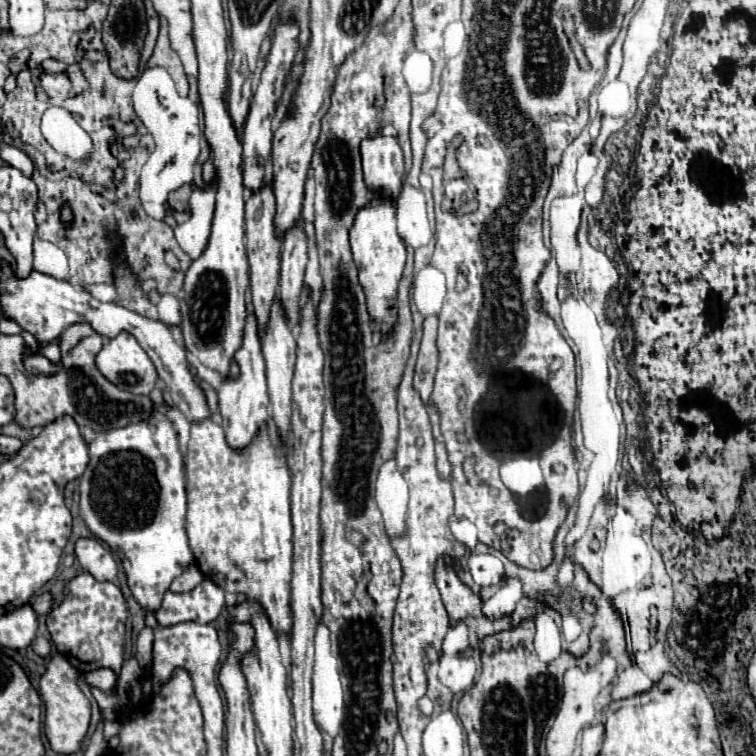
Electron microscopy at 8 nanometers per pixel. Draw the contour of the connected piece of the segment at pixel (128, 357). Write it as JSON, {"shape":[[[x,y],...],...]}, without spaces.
{"shape":[[[127,331],[107,339],[95,357],[97,369],[115,387],[135,395],[149,395],[155,389],[157,371],[137,339]]]}

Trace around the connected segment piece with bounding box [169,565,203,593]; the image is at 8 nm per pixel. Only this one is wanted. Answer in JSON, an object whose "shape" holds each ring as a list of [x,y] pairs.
{"shape":[[[191,565],[191,567],[187,567],[187,571],[181,577],[173,579],[169,591],[173,591],[173,593],[187,593],[187,591],[195,589],[201,581],[203,581],[201,571],[197,569],[197,565]]]}

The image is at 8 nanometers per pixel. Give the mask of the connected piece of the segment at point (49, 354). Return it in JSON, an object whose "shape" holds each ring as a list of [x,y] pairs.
{"shape":[[[49,343],[46,345],[42,345],[41,349],[39,350],[39,354],[47,357],[50,361],[57,363],[60,361],[61,351],[56,343]]]}

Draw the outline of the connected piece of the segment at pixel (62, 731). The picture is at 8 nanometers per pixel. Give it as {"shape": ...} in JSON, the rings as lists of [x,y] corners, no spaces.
{"shape":[[[57,653],[51,657],[47,671],[41,675],[39,681],[39,693],[45,701],[45,735],[49,739],[51,749],[63,755],[71,755],[81,747],[81,741],[87,735],[91,719],[89,699],[79,689],[77,677],[79,673],[69,665],[69,661],[61,653]]]}

